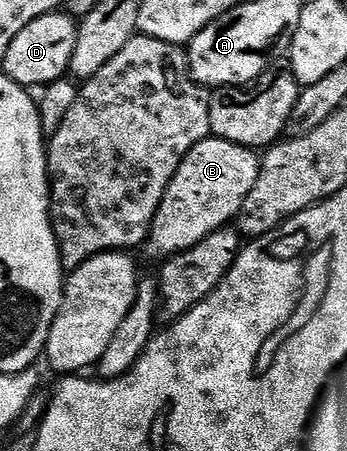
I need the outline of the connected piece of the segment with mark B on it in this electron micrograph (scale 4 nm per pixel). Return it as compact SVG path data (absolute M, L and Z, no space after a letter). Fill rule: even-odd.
M208 136L207 139L197 142L189 154L181 162L177 174L173 174L173 182L165 190L165 198L161 198L161 206L151 223L151 234L145 245L158 258L170 258L197 246L209 234L228 227L234 221L236 214L241 210L241 202L253 190L253 182L259 177L261 156L256 149L246 148L240 144L234 144L228 140L221 140L218 136Z

